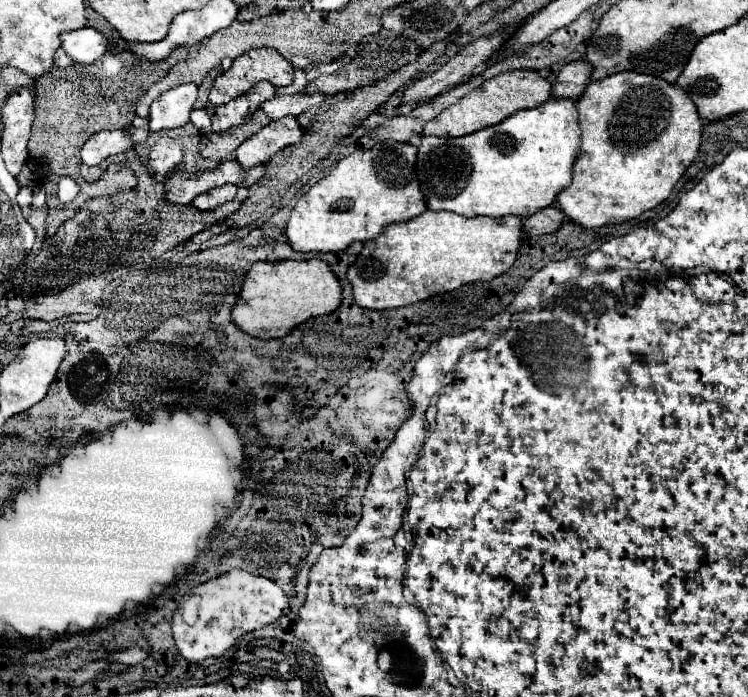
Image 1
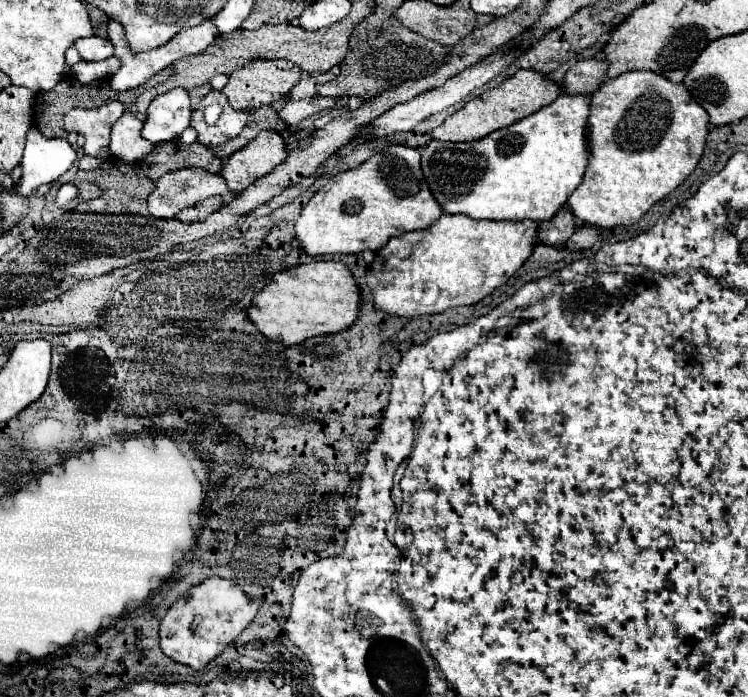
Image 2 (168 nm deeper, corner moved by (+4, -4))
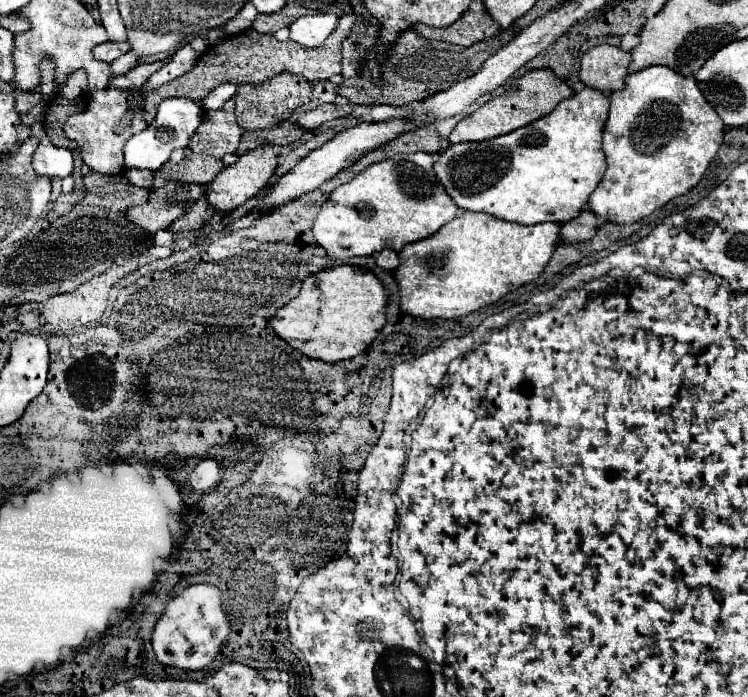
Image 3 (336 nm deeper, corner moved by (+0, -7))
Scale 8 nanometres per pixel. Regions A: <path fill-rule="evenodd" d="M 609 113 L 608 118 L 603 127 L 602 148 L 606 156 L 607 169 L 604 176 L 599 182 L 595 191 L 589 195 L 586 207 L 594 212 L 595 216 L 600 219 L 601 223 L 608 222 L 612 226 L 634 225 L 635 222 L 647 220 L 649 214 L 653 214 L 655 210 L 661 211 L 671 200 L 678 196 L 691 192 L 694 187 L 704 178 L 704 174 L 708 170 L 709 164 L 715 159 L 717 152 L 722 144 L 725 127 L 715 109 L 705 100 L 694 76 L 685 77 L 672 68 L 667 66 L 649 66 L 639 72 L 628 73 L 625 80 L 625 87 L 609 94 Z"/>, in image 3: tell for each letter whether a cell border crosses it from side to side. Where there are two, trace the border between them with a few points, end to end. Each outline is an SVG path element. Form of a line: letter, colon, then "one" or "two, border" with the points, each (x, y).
A: one

